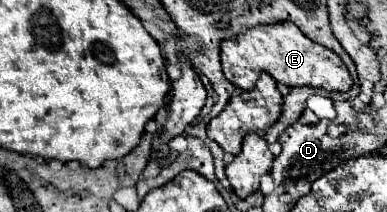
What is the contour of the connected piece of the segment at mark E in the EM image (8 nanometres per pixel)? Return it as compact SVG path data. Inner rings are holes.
M287 22L273 26L255 26L239 34L235 40L225 40L221 46L221 64L225 78L241 90L253 90L261 72L271 74L287 88L313 86L331 92L347 92L353 86L347 66L335 52L321 44L315 44L297 26Z

